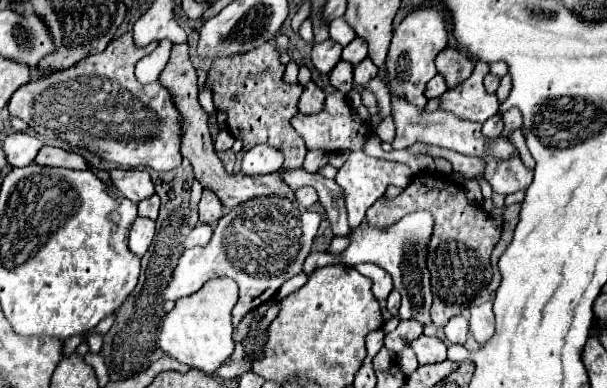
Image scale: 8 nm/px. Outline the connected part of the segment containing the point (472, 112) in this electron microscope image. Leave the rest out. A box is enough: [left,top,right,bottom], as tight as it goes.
[442,62,500,122]

